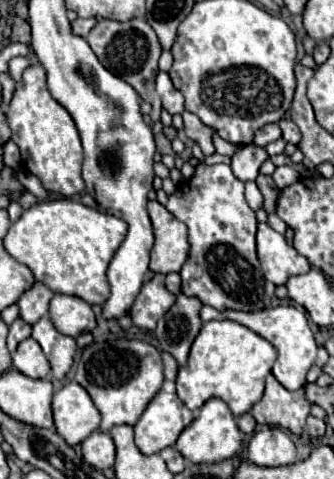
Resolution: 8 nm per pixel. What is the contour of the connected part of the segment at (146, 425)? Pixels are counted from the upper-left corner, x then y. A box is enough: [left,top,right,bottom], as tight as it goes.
[135,391,195,455]

